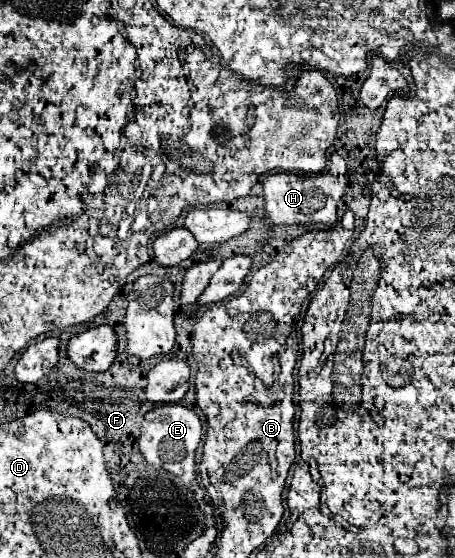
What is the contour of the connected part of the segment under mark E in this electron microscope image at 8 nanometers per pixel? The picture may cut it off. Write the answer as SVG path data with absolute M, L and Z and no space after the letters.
M171 403L171 405L157 405L143 417L141 435L137 441L139 451L147 465L173 473L193 491L197 489L203 491L203 487L197 481L197 471L195 471L195 451L201 443L201 435L203 435L203 425L201 425L199 415L185 405Z

